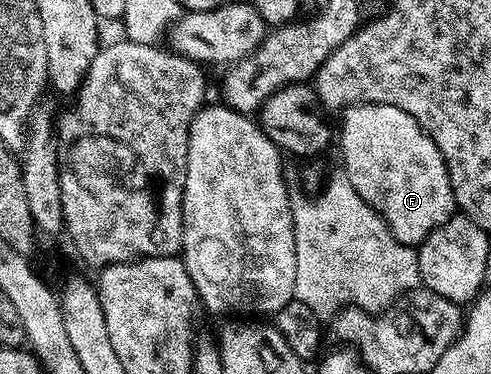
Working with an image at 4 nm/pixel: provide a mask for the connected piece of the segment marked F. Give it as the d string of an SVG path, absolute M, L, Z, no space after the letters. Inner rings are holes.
M364 103L362 106L349 106L347 110L343 111L340 122L340 134L338 130L338 140L340 136L340 154L344 157L344 166L342 166L343 173L348 175L350 184L354 184L354 192L358 192L358 196L362 196L362 200L366 200L366 204L370 204L382 216L382 220L390 228L390 232L402 244L407 246L419 247L420 243L426 240L426 236L430 236L435 229L442 224L446 224L453 215L457 213L458 207L456 205L456 197L452 191L450 184L450 176L448 175L448 166L444 163L442 152L438 152L438 144L434 144L432 137L423 130L421 126L414 120L414 116L410 116L406 112L402 112L402 108L394 108L386 104L370 104Z

